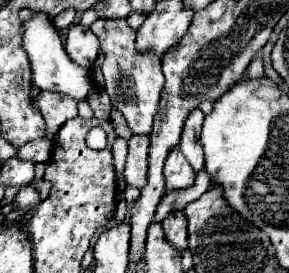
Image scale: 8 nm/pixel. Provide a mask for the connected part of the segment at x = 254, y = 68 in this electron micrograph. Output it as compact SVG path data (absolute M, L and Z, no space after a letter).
M254 57L254 59L252 59L252 63L250 63L248 69L246 69L246 77L250 77L250 79L260 79L260 77L264 77L264 65L262 65L262 59L260 59L260 57Z

